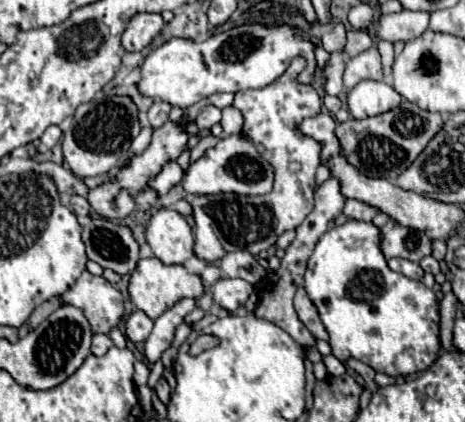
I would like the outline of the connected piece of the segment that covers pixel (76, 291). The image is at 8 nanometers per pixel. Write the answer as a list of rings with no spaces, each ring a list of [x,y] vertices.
[[[83,271],[81,277],[77,279],[77,283],[67,289],[61,296],[63,303],[79,307],[83,311],[83,315],[89,319],[93,333],[109,333],[109,329],[117,327],[121,323],[123,317],[123,295],[119,293],[119,289],[115,289],[107,279],[103,277],[95,277],[89,271]]]

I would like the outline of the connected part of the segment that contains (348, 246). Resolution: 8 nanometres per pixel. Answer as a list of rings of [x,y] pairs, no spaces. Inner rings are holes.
[[[347,221],[329,229],[309,257],[305,283],[309,299],[329,333],[331,353],[339,361],[355,357],[387,375],[415,375],[439,357],[439,307],[435,293],[389,269],[379,249],[379,229],[365,221]]]

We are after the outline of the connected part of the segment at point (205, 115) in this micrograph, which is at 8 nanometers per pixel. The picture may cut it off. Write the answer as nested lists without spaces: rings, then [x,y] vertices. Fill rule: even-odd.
[[[209,105],[209,107],[205,107],[201,113],[199,113],[199,117],[197,117],[197,127],[201,127],[201,129],[211,129],[215,123],[219,123],[221,121],[221,109],[217,109],[217,107],[213,107],[213,105]]]

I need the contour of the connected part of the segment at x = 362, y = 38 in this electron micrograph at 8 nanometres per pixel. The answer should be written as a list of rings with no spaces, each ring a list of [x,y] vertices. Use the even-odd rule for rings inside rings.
[[[351,29],[347,31],[347,41],[345,41],[345,51],[349,57],[355,57],[359,53],[363,53],[365,49],[369,49],[373,43],[373,39],[369,37],[367,31],[357,31],[357,29]]]

